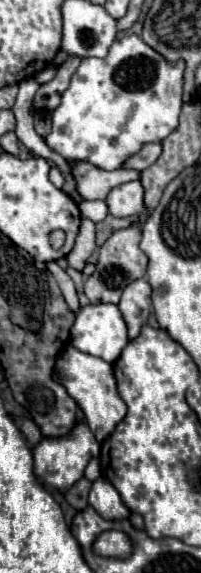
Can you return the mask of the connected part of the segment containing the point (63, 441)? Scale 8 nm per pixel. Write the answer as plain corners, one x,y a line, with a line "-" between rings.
78,421
76,427
68,435
58,437
58,439
50,439
50,437
42,439
42,443
34,447
34,473
40,483
52,485
60,491
66,491
84,475
88,461
94,455
98,455
98,451
100,451
100,443
92,435
86,421

